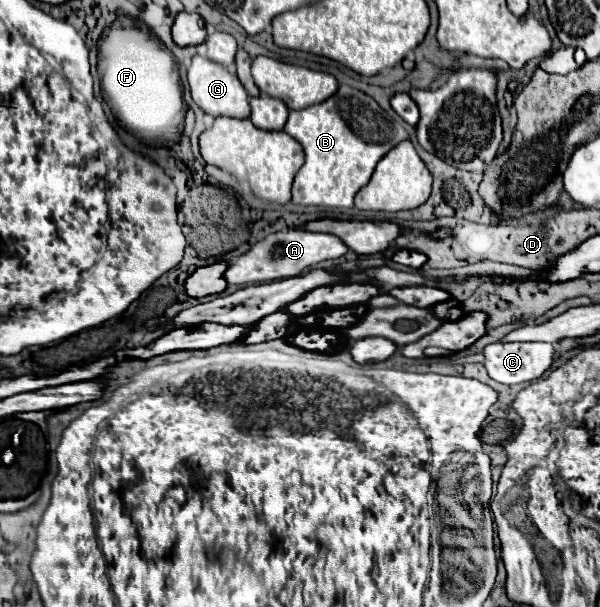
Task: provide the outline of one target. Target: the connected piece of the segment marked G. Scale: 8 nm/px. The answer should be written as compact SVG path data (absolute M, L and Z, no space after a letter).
M193 56L191 66L187 70L187 78L189 78L189 86L191 86L191 96L203 112L207 112L211 116L249 118L249 112L251 112L249 96L237 78L235 62L233 66L219 66L215 62L211 62L209 58Z

